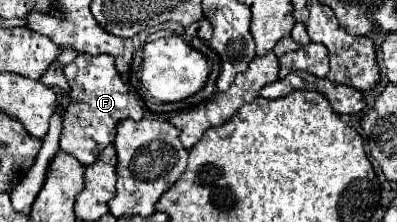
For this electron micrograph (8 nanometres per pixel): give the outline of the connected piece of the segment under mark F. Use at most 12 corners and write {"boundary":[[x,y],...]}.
{"boundary":[[111,55],[65,67],[61,149],[91,165],[145,107]]}

